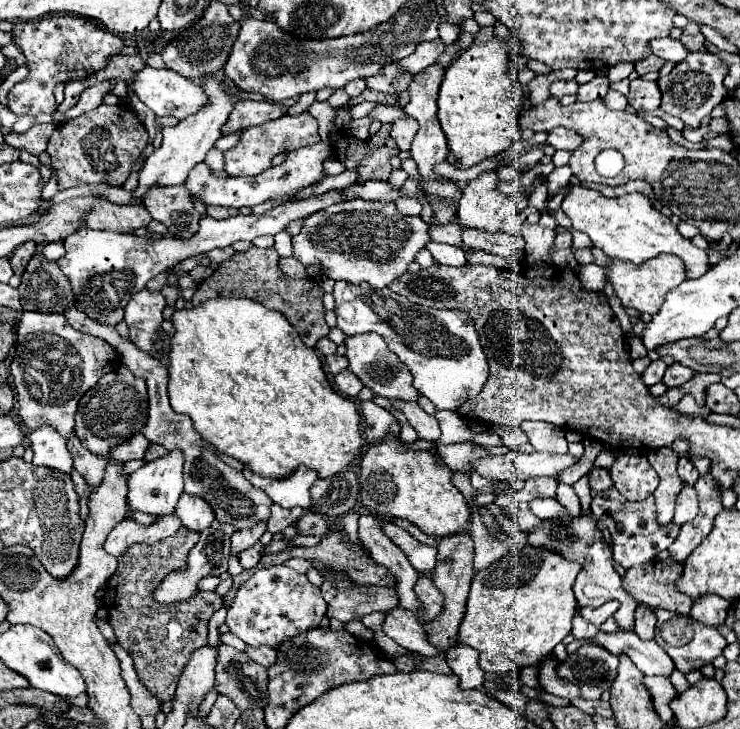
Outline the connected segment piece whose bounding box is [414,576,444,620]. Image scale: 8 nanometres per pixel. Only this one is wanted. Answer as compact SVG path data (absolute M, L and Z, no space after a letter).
M418 578L418 584L416 584L416 594L418 594L418 598L420 598L420 602L426 606L426 610L424 610L424 616L426 616L426 620L428 620L428 616L438 616L440 612L442 612L442 606L444 606L444 596L442 596L442 592L434 586L434 582L432 582L432 578Z

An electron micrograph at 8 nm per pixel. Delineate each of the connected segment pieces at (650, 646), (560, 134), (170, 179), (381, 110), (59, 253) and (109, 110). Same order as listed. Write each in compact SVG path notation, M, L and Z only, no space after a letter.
M598 632L592 642L606 648L614 656L626 654L646 676L670 676L674 672L670 656L654 640L640 640L636 632Z
M554 128L552 132L548 132L548 140L546 140L554 150L568 150L572 152L574 148L578 148L582 144L582 136L576 136L572 130L566 128Z
M206 76L204 78L206 84L204 84L204 92L208 94L210 102L206 108L202 108L198 114L194 116L188 116L186 120L182 120L180 124L172 126L172 128L164 128L162 130L162 146L158 150L154 150L142 170L140 170L140 178L138 178L138 188L132 192L132 200L128 204L142 204L144 202L144 196L148 192L150 186L178 186L178 184L184 184L188 172L206 158L208 150L214 146L214 142L220 138L220 128L222 124L228 120L228 114L232 112L234 104L238 100L253 99L255 101L266 100L261 94L258 93L248 93L238 90L238 94L234 96L228 96L222 88L222 82L216 82L212 76Z
M376 106L372 112L370 112L370 118L372 120L378 120L382 124L388 124L390 120L396 120L400 116L406 116L404 110L400 108L390 108L390 106Z
M48 242L44 248L42 248L44 256L50 260L50 262L56 262L64 256L64 244L62 242Z
M102 104L78 118L60 124L48 140L46 152L58 172L58 188L66 190L82 184L122 186L132 170L132 162L146 148L146 128L126 106Z

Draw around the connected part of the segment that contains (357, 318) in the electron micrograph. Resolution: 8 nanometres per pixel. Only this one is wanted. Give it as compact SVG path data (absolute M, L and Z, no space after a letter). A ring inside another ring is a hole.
M336 282L334 284L334 298L336 298L336 316L338 316L338 328L346 334L346 336L354 336L354 334L364 334L364 332L376 332L380 334L388 348L398 354L398 358L408 366L408 370L414 376L412 386L426 396L430 402L434 402L434 406L438 410L450 410L450 412L458 412L460 406L468 400L472 400L474 396L478 396L486 384L488 378L488 368L486 368L486 356L482 352L482 346L476 338L476 330L474 330L474 320L468 314L462 314L458 310L434 310L434 308L426 308L426 306L418 306L412 304L410 300L406 300L404 296L394 294L390 288L370 288L370 284L362 282L362 284L348 284L348 282Z

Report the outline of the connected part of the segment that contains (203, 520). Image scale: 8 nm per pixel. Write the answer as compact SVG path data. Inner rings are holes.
M186 492L180 496L176 514L180 516L182 524L188 530L196 530L196 532L206 530L214 522L214 512L210 512L210 506L206 504L206 500L202 500L200 496L190 496Z

